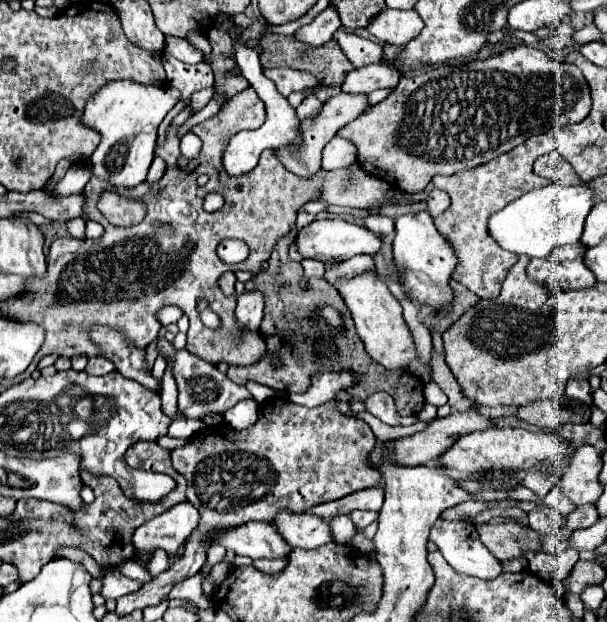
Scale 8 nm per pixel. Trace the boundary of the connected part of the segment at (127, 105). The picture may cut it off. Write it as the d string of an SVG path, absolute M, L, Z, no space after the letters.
M112 81L86 103L82 123L102 135L100 145L90 157L92 175L108 181L112 187L132 189L146 181L154 159L156 129L164 115L176 105L180 91L174 87L146 87L134 81Z

